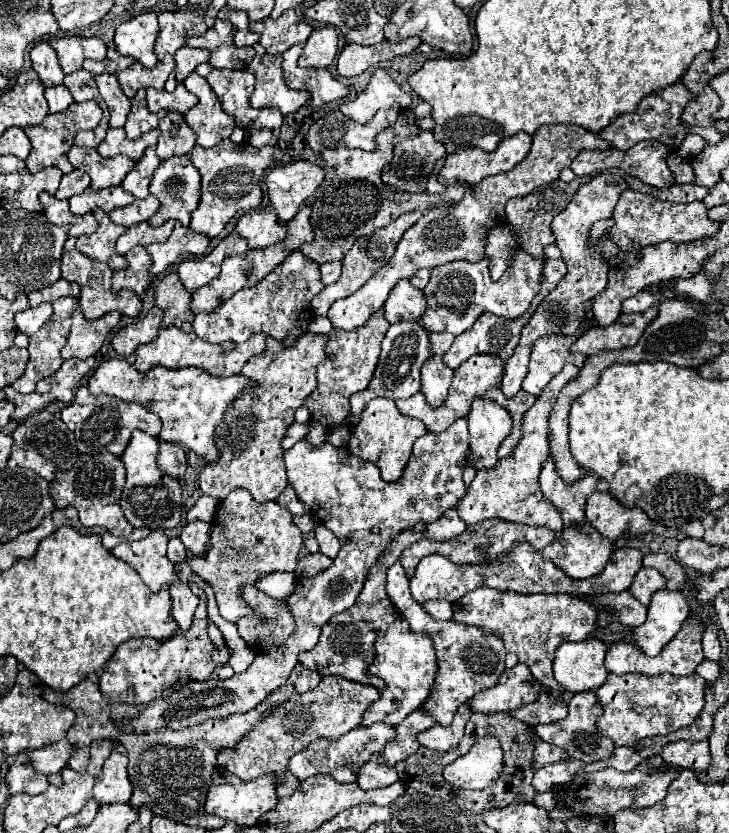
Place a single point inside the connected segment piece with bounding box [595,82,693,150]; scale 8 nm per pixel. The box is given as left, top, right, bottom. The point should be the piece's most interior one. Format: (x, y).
(658, 116)

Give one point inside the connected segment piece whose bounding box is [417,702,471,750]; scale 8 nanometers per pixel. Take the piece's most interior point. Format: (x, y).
(439, 737)

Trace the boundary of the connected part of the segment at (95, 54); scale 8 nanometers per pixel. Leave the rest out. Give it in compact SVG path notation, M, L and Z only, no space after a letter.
M65 36L65 38L49 38L49 44L57 52L59 66L65 74L77 72L83 68L83 60L105 60L105 42L101 38L81 38L81 36Z

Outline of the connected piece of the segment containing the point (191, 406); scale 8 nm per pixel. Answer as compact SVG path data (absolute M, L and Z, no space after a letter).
M113 358L103 362L95 374L89 378L87 384L91 394L109 394L121 400L137 402L151 412L155 412L161 418L161 442L173 442L187 446L189 450L195 450L199 456L203 456L205 462L215 462L219 458L217 446L215 446L215 426L223 420L225 408L247 390L253 390L255 384L247 380L243 374L235 374L229 378L211 376L201 368L163 368L157 366L145 374L141 374L135 366L131 366L125 358Z

